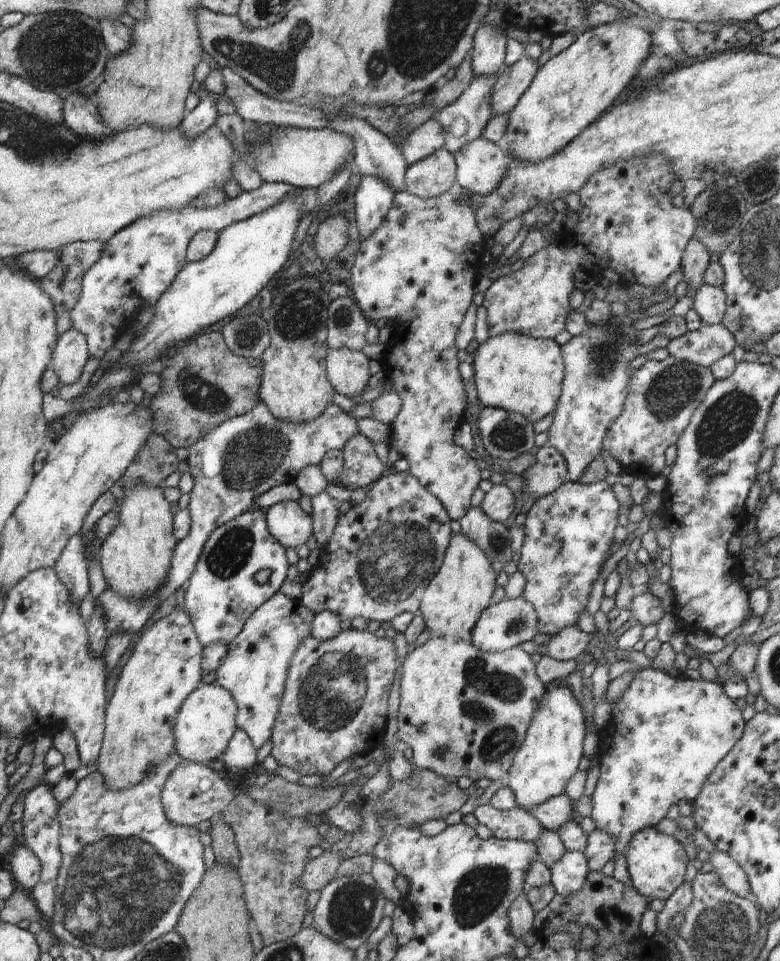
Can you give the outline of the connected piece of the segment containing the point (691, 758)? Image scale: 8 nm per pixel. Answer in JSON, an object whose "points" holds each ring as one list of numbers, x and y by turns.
{"points":[[641,670,624,694,611,705,614,734,612,738,606,738,598,750,599,777,591,795,593,807,590,817,595,820,598,829,615,838,616,858,634,834,648,827,655,827,662,818,666,818,672,804,684,798,696,798,716,763,740,740,745,721,734,700,724,693,722,686,702,678,690,679,682,672,667,678,661,670]]}

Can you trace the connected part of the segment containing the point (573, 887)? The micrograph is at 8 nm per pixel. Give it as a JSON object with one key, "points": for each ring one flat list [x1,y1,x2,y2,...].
{"points":[[568,850,550,870,551,884,561,897,577,893,590,872,584,853]]}

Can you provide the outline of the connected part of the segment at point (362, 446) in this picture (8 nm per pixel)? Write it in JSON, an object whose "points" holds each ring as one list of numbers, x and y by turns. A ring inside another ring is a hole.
{"points":[[358,433,355,437,352,437,343,448,343,467,345,472,340,474,337,478,337,484,351,489,356,488,368,488,371,484,374,484,378,479,382,478,382,470,384,465,380,462,380,459,376,456,374,444,366,437]]}

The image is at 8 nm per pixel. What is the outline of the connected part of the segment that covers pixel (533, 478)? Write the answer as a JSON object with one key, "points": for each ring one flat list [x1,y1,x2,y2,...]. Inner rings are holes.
{"points":[[546,444,535,455,536,465,522,476,528,480,528,494,534,494,537,499,550,494,570,480,566,461,556,447]]}

